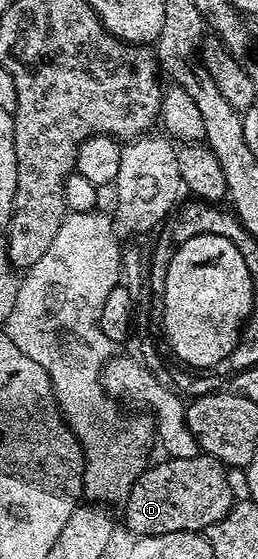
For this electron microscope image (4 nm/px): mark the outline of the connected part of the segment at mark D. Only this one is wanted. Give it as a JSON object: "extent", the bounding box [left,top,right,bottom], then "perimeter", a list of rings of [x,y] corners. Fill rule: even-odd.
{"extent":[122,453,233,536],"perimeter":[[[200,453],[197,457],[177,457],[176,459],[164,458],[164,463],[156,467],[148,466],[138,475],[131,484],[131,492],[127,494],[122,504],[123,519],[127,527],[132,531],[132,536],[160,535],[161,533],[177,533],[178,531],[206,532],[209,525],[221,521],[231,511],[233,498],[231,499],[231,479],[228,468],[214,459],[212,455]]]}

